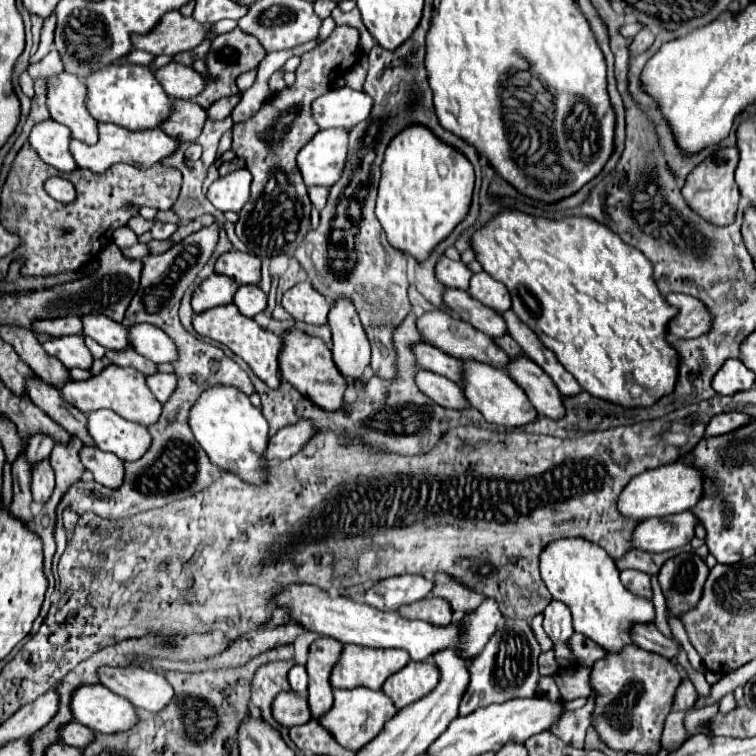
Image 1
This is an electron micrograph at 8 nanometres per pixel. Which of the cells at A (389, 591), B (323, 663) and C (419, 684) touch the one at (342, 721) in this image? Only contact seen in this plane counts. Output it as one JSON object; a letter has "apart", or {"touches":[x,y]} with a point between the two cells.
{"A":"apart","B":{"touches":[331,707]},"C":{"touches":[390,699]}}

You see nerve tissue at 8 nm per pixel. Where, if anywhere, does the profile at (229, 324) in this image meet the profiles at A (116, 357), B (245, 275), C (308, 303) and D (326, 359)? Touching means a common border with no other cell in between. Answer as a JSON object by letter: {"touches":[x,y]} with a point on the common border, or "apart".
{"A":"apart","B":"apart","C":"apart","D":{"touches":[278,358]}}

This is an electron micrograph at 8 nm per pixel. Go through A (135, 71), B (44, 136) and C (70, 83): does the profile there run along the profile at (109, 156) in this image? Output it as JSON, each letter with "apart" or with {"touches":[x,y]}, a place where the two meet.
{"A":{"touches":[127,128]},"B":{"touches":[70,153]},"C":{"touches":[84,141]}}

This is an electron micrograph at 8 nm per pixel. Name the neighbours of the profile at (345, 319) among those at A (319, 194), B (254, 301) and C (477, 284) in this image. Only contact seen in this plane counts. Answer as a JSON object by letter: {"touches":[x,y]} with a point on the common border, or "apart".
{"A":"apart","B":"apart","C":"apart"}

